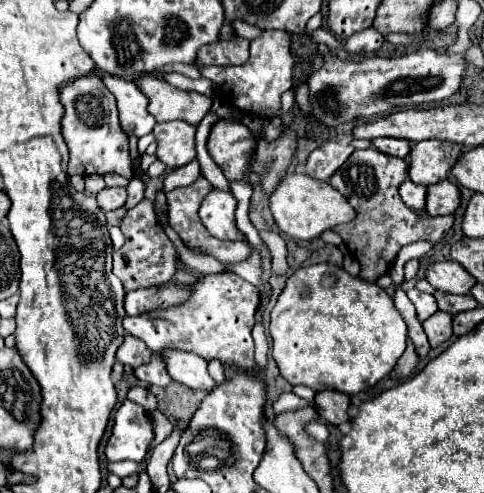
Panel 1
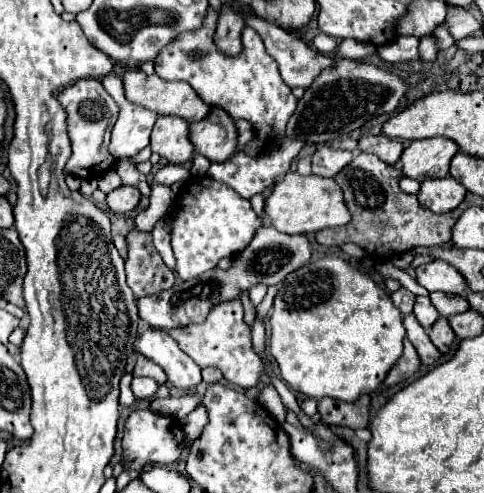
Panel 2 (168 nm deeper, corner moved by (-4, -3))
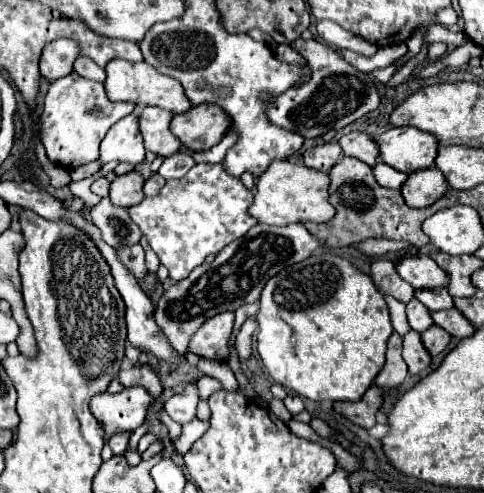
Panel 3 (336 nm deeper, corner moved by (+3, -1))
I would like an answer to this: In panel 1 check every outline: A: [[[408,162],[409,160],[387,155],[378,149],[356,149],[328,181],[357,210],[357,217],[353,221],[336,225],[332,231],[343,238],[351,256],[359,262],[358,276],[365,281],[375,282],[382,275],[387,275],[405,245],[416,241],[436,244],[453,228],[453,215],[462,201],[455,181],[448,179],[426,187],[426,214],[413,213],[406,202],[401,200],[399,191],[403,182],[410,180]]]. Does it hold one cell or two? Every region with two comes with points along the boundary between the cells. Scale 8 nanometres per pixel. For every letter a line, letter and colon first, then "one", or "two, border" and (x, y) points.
A: two, border (426, 214), (431, 216), (450, 214), (452, 216)

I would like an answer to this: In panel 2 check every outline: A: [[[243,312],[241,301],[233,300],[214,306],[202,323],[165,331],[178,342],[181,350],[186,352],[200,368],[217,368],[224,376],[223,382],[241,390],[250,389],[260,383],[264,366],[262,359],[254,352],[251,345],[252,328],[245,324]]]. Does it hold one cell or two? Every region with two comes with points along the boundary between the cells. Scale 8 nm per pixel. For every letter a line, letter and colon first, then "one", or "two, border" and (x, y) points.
A: one

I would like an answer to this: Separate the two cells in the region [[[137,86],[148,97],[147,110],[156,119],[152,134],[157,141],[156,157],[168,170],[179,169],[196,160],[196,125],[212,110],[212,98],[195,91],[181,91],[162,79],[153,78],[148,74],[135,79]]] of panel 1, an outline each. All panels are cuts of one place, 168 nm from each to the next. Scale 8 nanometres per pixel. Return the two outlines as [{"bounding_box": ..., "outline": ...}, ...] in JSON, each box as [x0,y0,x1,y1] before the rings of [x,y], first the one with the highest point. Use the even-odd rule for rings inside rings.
[{"bounding_box":[135,74,212,126],"outline":[[[148,74],[135,79],[148,97],[147,110],[156,122],[180,120],[196,126],[212,110],[212,98],[195,91],[181,91],[162,79]]]},{"bounding_box":[152,120,196,170],"outline":[[[180,120],[156,122],[152,134],[157,141],[156,157],[168,170],[179,169],[196,160],[196,126]]]}]

